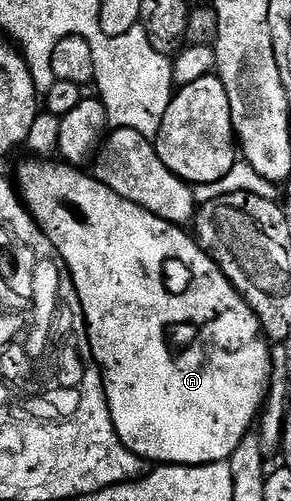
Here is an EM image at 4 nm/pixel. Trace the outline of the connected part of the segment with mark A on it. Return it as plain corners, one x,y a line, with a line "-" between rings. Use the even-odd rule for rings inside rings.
33,159
25,161
17,169
16,188
19,196
33,220
51,239
53,250
61,258
64,268
73,278
73,286
85,316
85,330
89,332
89,346
93,352
93,360
101,370
101,381
105,385
105,398
111,411
111,419
115,433
135,456
146,463
157,465
210,465
216,461
228,461
239,447
240,441
254,428
253,420
257,412
262,412
270,392
269,372
273,365
269,362
270,342
261,332
259,319
249,310
249,304
241,298
237,288
221,273
221,269
213,262
213,258
197,244
192,236
184,233
180,224
164,221
151,211
123,199
123,195
115,195
111,187
107,187
84,168
74,167
54,159

